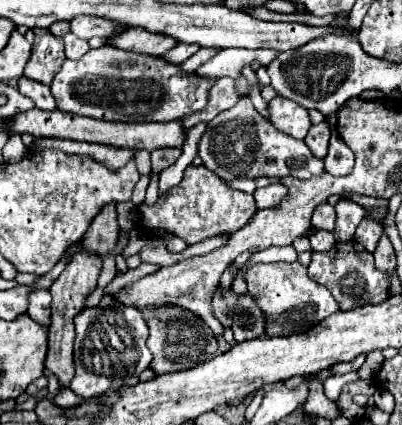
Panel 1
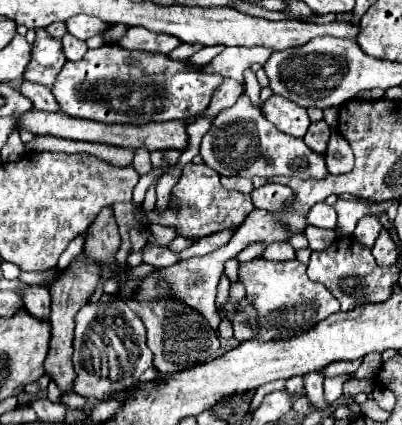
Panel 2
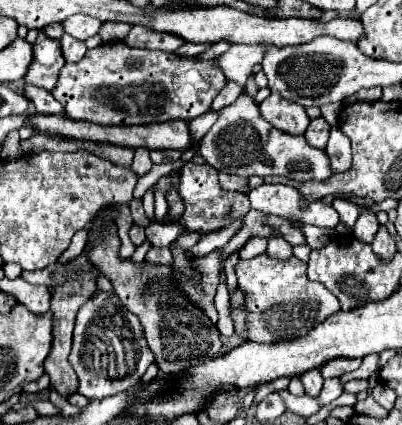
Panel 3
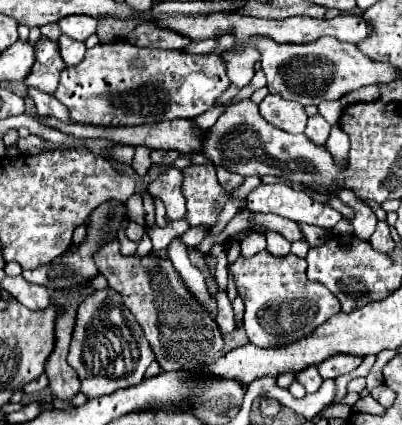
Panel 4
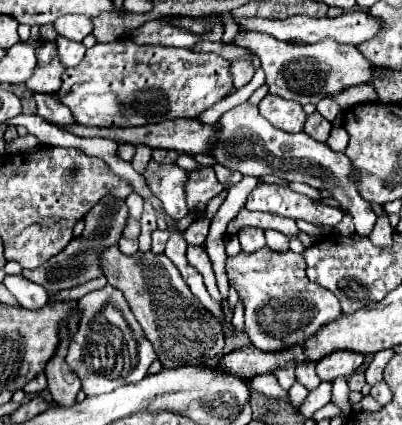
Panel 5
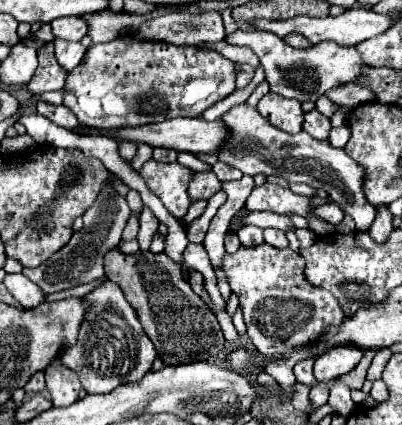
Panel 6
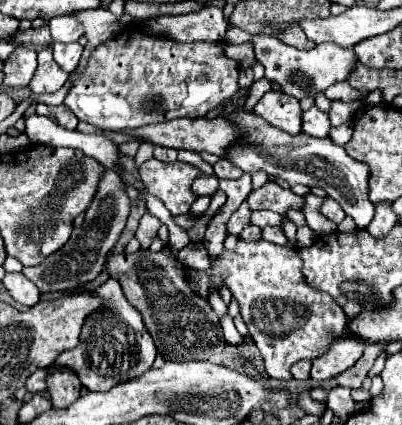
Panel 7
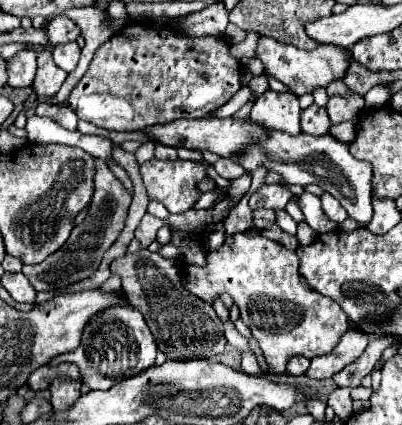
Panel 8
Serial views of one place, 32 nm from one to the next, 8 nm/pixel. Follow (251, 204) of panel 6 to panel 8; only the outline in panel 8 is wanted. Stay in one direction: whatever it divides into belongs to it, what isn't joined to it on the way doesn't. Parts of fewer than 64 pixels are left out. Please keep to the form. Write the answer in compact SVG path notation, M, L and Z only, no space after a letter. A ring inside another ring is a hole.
M270 184L262 186L258 192L250 196L250 208L284 208L286 202L292 198L292 194L280 186L280 184Z

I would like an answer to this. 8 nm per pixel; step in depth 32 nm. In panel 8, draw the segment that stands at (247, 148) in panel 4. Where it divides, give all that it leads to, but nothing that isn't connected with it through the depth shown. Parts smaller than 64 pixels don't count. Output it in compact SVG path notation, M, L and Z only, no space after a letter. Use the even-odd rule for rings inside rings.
M268 132L268 140L260 142L260 144L254 144L254 146L252 146L252 148L248 148L244 154L240 154L240 158L234 158L234 160L238 160L238 164L242 164L242 166L244 166L244 170L248 170L248 172L254 172L258 166L262 166L262 164L264 164L268 170L280 172L288 184L300 184L300 186L306 186L306 184L318 184L322 190L326 190L328 194L332 194L334 198L338 198L338 202L346 208L346 212L350 214L350 218L354 218L356 222L368 224L368 220L372 218L372 204L370 204L370 196L372 196L372 166L370 166L370 164L362 164L360 160L356 160L356 158L350 154L348 142L340 142L340 140L338 140L338 138L334 138L330 132L328 132L328 134L324 134L324 136L312 136L312 134L304 134L304 132L302 132L300 136L288 136L286 132Z

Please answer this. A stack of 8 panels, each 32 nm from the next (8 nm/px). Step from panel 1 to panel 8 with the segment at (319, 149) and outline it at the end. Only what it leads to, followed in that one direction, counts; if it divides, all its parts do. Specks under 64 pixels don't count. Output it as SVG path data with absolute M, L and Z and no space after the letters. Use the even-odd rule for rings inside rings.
M312 104L312 106L308 106L306 110L302 110L300 126L302 126L302 132L320 136L320 134L328 132L328 128L332 126L332 122L330 122L330 118L328 118L326 108L322 108L322 106L318 106L318 104Z

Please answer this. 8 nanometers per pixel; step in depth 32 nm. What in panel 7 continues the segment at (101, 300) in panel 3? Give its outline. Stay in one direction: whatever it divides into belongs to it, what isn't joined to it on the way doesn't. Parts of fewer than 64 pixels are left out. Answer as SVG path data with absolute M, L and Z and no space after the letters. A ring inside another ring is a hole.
M108 278L102 286L96 288L108 304L100 308L100 312L92 312L88 316L88 322L84 322L80 344L56 358L56 366L70 366L78 372L80 382L92 390L92 392L106 392L114 384L120 384L124 380L132 380L140 374L144 374L148 368L152 368L156 358L156 346L146 330L142 316L136 308L128 304L124 298L124 292L116 278Z

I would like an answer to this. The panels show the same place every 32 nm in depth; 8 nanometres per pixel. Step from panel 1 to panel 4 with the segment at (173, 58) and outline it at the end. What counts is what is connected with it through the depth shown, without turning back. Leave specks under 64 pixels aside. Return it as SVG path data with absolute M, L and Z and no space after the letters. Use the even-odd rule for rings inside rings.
M214 39L198 40L198 42L192 42L186 52L192 52L192 54L208 54L208 52L216 52L218 48L218 41Z

